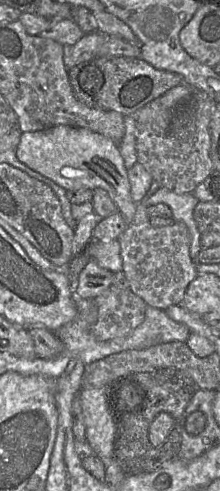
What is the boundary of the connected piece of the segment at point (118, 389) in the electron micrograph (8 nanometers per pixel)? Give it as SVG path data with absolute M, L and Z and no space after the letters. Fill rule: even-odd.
M157 368L129 374L103 388L107 388L109 405L117 426L114 454L126 475L155 471L165 462L177 457L182 440L179 420L199 389L186 372L177 368ZM160 412L167 412L172 416L173 428L161 447L153 447L149 441L149 427Z

